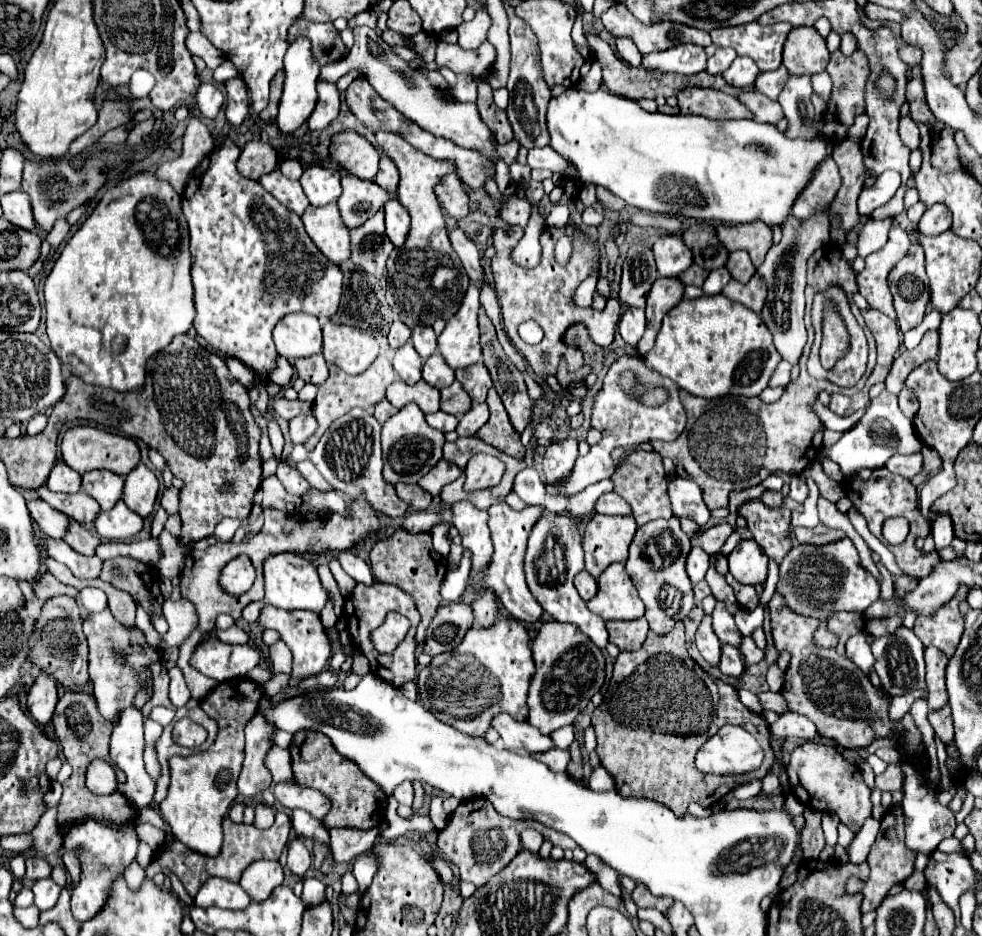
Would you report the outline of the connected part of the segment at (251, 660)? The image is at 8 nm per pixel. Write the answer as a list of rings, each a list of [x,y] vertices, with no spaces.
[[[214,636],[206,638],[200,648],[196,648],[192,664],[206,674],[208,678],[214,678],[218,682],[234,680],[234,678],[246,678],[248,672],[260,662],[260,654],[244,644],[244,646],[232,646],[216,640]]]

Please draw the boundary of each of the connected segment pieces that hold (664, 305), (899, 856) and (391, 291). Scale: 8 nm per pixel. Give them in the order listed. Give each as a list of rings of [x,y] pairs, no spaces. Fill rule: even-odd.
[[[658,278],[656,284],[652,284],[652,290],[648,292],[648,302],[646,302],[646,332],[638,342],[638,352],[640,356],[644,356],[656,340],[656,334],[660,330],[662,318],[664,314],[674,308],[684,296],[684,286],[682,282],[676,280],[668,280],[668,278]]]
[[[892,806],[892,808],[886,812],[886,816],[882,818],[880,836],[876,838],[876,842],[874,842],[870,854],[868,854],[870,878],[868,878],[868,880],[862,884],[862,888],[860,888],[860,892],[864,894],[862,912],[876,910],[876,906],[880,906],[882,896],[886,896],[886,892],[888,892],[894,884],[906,880],[906,878],[914,872],[914,858],[916,858],[916,852],[908,850],[906,844],[904,844],[904,818],[902,818],[902,808],[900,808],[900,806],[896,806],[896,808]],[[894,820],[896,820],[896,824],[902,824],[902,832],[900,832],[900,830],[894,832]],[[900,820],[902,820],[902,822],[900,822]],[[896,834],[902,836],[902,838],[898,838],[898,844],[902,844],[902,846],[898,846],[898,848],[894,848],[894,844],[896,844]],[[900,840],[902,840],[902,842],[900,842]]]
[[[378,132],[376,134],[378,146],[394,160],[394,164],[400,170],[400,184],[398,184],[398,202],[410,212],[412,216],[412,228],[406,238],[406,244],[400,246],[398,256],[388,258],[388,290],[386,290],[386,300],[390,308],[398,314],[398,318],[408,326],[414,328],[418,324],[432,326],[438,318],[448,320],[454,316],[454,312],[460,308],[464,300],[464,288],[466,288],[466,272],[464,266],[460,264],[460,258],[456,256],[448,232],[446,232],[446,220],[442,214],[442,208],[434,196],[434,186],[438,180],[452,172],[452,164],[442,162],[442,160],[432,160],[430,156],[424,156],[420,150],[410,146],[402,136],[396,136],[392,132]],[[446,266],[454,270],[456,280],[444,284],[442,288],[434,288],[432,276],[436,268]]]

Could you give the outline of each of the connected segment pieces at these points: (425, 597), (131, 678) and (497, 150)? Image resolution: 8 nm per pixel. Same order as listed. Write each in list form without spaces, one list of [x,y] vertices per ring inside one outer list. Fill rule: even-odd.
[[[398,528],[392,536],[382,538],[374,544],[372,552],[370,552],[370,566],[374,576],[380,582],[388,582],[388,584],[396,584],[400,588],[404,588],[408,594],[412,594],[416,598],[418,610],[422,614],[422,622],[416,628],[416,642],[418,648],[422,648],[424,638],[426,638],[426,630],[436,614],[436,608],[440,606],[442,598],[440,598],[440,584],[444,580],[446,574],[446,564],[442,556],[434,556],[434,548],[432,548],[432,536],[428,532],[420,532],[420,534],[412,534],[404,528]]]
[[[110,608],[88,614],[84,618],[84,634],[90,646],[90,680],[94,684],[98,710],[106,720],[114,722],[122,710],[134,706],[134,698],[142,690],[142,682],[152,678],[150,666],[162,660],[160,650],[150,650],[144,632],[138,628],[122,626]]]
[[[358,26],[354,28],[354,46],[350,54],[334,64],[328,64],[320,70],[320,80],[322,82],[336,82],[340,76],[348,74],[350,70],[360,70],[370,86],[378,92],[378,96],[386,102],[390,102],[398,112],[402,112],[408,120],[416,122],[422,130],[428,130],[436,136],[450,138],[452,142],[464,146],[464,148],[474,148],[490,156],[494,162],[496,158],[504,158],[508,164],[516,160],[518,152],[518,140],[510,140],[506,144],[494,144],[491,131],[480,119],[475,103],[454,103],[442,100],[436,96],[436,88],[430,84],[426,72],[412,70],[406,60],[398,58],[394,50],[376,34],[376,30],[368,26]]]

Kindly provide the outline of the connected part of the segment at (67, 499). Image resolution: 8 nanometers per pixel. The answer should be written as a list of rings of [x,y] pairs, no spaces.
[[[40,486],[40,488],[36,488],[36,494],[42,500],[46,500],[52,508],[56,508],[56,510],[72,516],[80,524],[94,522],[94,518],[100,512],[100,506],[96,504],[96,500],[92,500],[84,492],[78,492],[78,494],[62,494],[62,492],[52,492],[46,486]]]

